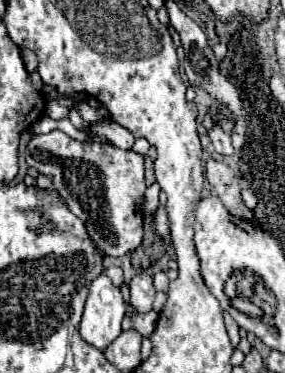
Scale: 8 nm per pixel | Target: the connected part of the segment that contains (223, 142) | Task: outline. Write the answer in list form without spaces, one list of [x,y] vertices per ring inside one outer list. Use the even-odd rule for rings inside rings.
[[[215,124],[215,126],[211,126],[211,128],[207,130],[207,134],[209,134],[209,138],[211,138],[211,142],[213,142],[213,146],[215,146],[215,150],[217,150],[219,154],[225,154],[225,156],[233,154],[231,136],[229,136],[229,134],[225,134],[217,124]]]

